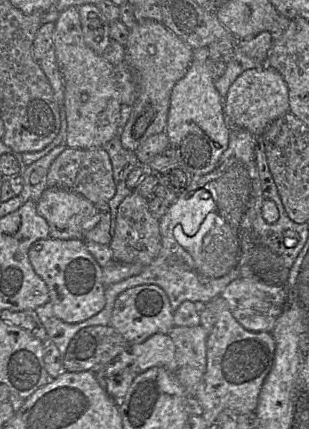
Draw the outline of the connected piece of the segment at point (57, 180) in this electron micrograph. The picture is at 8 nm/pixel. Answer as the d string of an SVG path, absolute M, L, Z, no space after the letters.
M67 147L51 163L47 172L47 187L80 194L93 204L108 203L116 190L108 153L103 147L97 149Z

